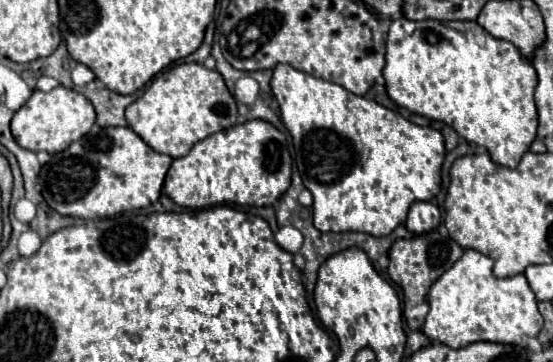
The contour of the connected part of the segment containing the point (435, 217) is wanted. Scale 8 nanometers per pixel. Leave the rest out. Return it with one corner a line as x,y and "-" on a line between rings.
413,202
405,226
413,234
423,234
437,228
439,222
441,222
441,212
433,202

